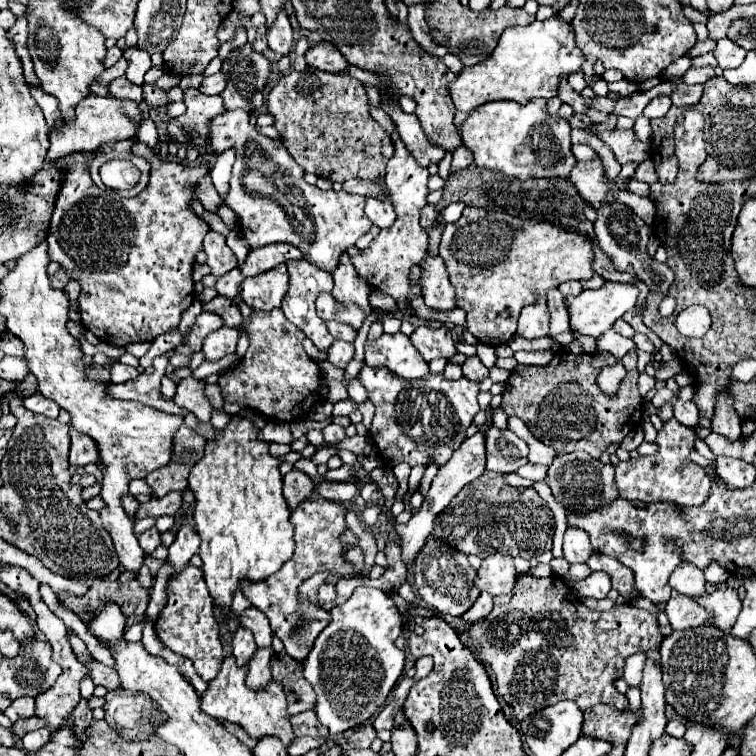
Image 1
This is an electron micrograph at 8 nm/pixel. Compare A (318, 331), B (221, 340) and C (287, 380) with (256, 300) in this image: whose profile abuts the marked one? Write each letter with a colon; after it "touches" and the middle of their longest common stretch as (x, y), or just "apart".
A: touches (289, 283)
B: apart
C: touches (256, 310)

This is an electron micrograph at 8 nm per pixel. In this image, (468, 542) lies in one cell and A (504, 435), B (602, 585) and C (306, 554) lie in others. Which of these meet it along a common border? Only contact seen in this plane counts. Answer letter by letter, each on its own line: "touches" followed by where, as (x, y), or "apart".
A: touches (493, 471)
B: apart
C: apart

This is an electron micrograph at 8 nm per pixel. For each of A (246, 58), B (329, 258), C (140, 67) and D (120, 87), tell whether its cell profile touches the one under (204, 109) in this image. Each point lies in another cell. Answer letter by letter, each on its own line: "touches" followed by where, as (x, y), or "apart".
A: touches (222, 101)
B: touches (208, 128)
C: apart
D: apart

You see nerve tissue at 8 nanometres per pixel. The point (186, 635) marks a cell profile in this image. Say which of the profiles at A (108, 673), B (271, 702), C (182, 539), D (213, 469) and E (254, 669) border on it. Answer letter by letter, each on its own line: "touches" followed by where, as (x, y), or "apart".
A: apart
B: touches (218, 672)
C: touches (181, 569)
D: touches (208, 588)
E: apart

